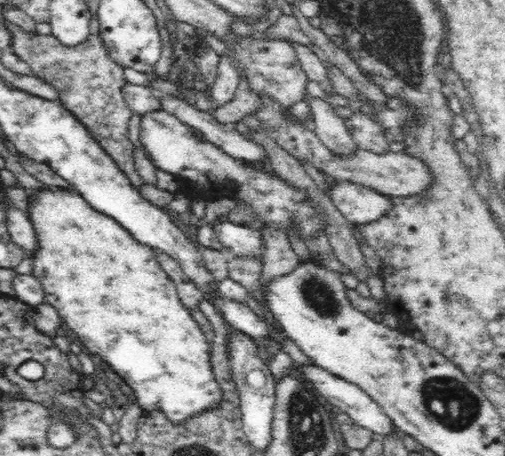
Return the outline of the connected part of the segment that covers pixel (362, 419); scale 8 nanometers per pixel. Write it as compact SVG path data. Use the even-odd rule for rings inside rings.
M313 364L301 365L297 370L299 370L299 374L302 377L306 377L306 379L310 381L314 391L323 395L324 399L327 399L327 403L329 403L330 407L334 405L335 407L339 407L340 412L345 413L355 424L367 428L367 430L373 432L373 435L378 438L389 436L394 433L395 426L386 415L386 412L357 385L347 382L345 379L340 379L329 373L329 371L323 370L321 367Z

